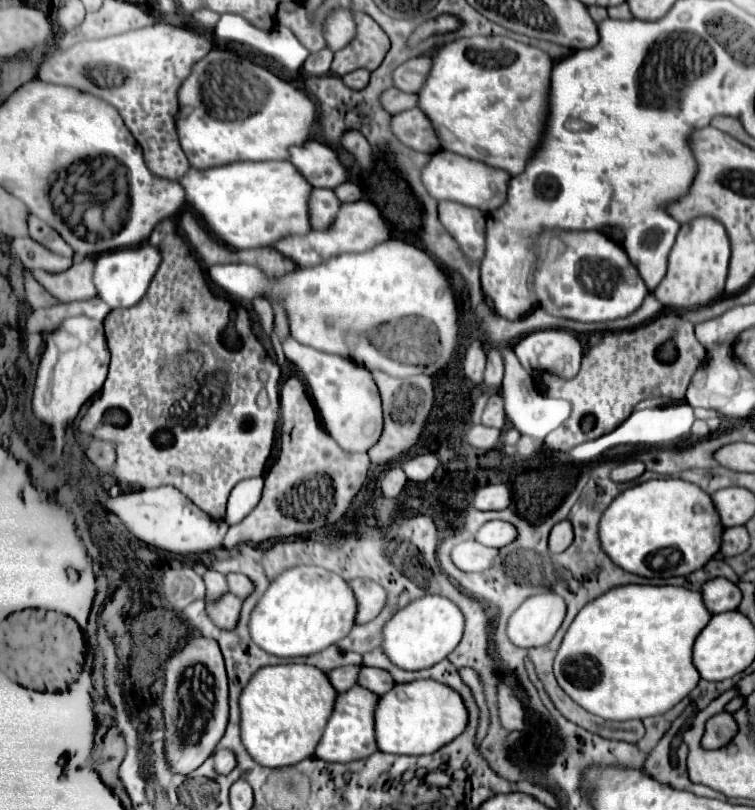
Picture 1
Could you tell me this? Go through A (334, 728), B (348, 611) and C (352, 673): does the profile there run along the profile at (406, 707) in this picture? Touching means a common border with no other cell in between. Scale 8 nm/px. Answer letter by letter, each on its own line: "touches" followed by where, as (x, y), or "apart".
A: touches (374, 725)
B: apart
C: apart

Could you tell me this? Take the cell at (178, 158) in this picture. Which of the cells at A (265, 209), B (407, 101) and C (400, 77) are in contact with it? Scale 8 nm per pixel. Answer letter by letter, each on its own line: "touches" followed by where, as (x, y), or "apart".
A: touches (185, 173)
B: apart
C: apart

